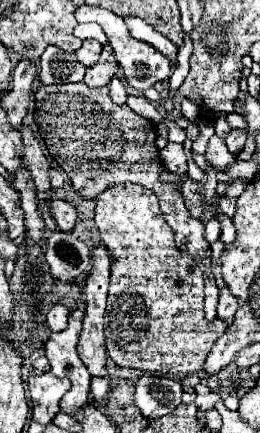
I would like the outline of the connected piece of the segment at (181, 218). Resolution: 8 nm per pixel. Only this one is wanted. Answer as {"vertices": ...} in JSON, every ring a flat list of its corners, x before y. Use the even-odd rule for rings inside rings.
{"vertices":[[51,84,39,86,35,92,35,124,53,156,53,160,69,174,73,188,83,198,95,198,103,188,111,184,131,182,149,188,157,194,163,218,175,232,175,246,189,252,189,256,205,270,205,320,213,322,217,314,219,288,211,276,211,248,205,240,205,226,201,220,193,220,185,208,183,196,173,190,173,184,159,180,161,158,155,146,153,124,135,114,127,104,117,106,109,98,109,86,89,88,87,84],[95,156,101,160,101,184,99,172,95,172],[93,160,93,162,91,162]]}

